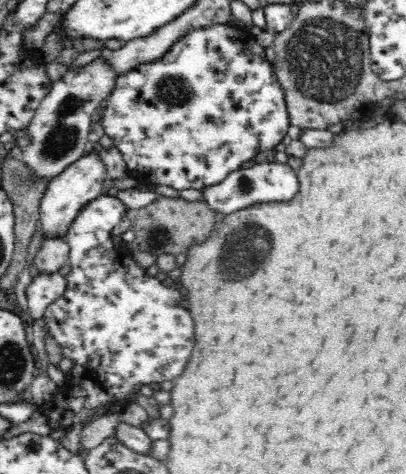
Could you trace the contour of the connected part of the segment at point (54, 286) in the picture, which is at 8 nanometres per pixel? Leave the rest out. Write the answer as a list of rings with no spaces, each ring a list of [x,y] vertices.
[[[40,273],[38,277],[32,279],[27,288],[27,298],[33,320],[42,318],[46,308],[60,296],[64,296],[64,290],[66,290],[66,278],[60,273]]]

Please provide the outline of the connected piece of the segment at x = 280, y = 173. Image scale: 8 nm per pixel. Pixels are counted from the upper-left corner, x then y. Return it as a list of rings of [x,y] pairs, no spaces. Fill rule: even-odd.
[[[272,162],[258,164],[246,170],[231,172],[222,182],[208,186],[205,192],[205,201],[210,208],[218,212],[219,216],[229,215],[234,212],[250,208],[254,204],[270,204],[270,202],[290,202],[300,192],[298,175],[292,166]]]

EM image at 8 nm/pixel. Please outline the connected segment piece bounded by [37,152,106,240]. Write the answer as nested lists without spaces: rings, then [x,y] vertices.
[[[93,152],[91,155],[80,158],[78,163],[70,166],[60,176],[46,184],[47,189],[43,192],[39,204],[40,228],[37,231],[40,237],[43,240],[66,240],[73,223],[76,218],[79,218],[80,212],[86,208],[86,204],[105,194],[102,188],[105,179],[106,169],[100,161],[100,156]]]

